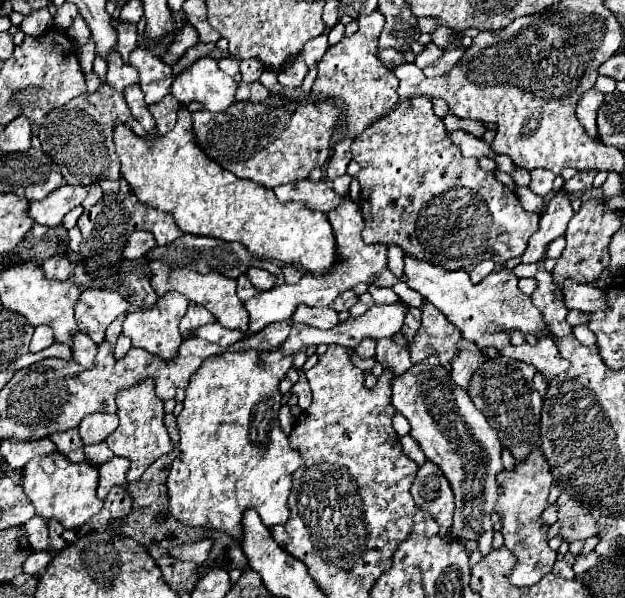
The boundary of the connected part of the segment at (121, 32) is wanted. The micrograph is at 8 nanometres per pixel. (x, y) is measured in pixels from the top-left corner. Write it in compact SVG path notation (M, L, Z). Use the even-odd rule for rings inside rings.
M112 20L116 32L118 32L118 44L116 50L120 52L122 60L128 62L128 54L138 46L138 36L136 36L136 26L126 26L120 20Z

